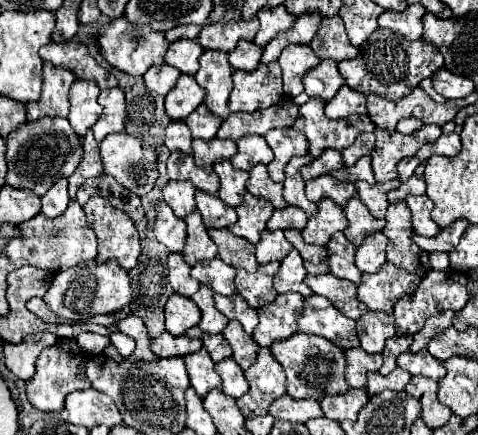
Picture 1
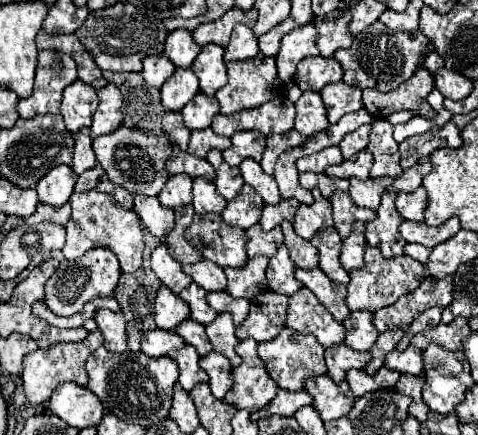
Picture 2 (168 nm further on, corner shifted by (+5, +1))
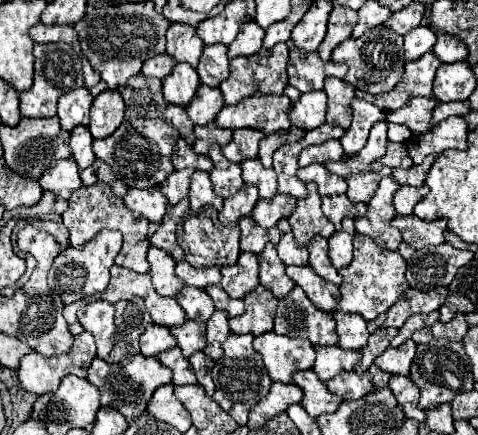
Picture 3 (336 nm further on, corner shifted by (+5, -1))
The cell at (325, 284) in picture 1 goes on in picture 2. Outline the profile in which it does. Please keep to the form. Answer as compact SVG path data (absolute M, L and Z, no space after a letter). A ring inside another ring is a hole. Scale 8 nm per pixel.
M296 268L296 278L316 294L316 298L320 300L320 304L338 320L342 322L344 318L348 318L350 310L346 306L346 286L344 284L336 284L330 282L330 278L326 278L326 274L322 274L322 270L310 268L310 270L302 270Z

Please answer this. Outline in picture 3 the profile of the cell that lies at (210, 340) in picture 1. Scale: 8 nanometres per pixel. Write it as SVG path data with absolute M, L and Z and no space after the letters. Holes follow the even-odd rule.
M186 320L182 326L172 328L170 332L176 336L178 346L182 348L186 358L190 358L194 352L200 352L206 348L206 324L204 322Z

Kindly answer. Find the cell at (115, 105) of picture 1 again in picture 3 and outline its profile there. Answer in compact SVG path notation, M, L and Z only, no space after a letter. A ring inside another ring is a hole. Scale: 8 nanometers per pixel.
M104 90L92 102L88 130L92 138L106 138L122 124L122 118L124 118L124 100L120 92Z

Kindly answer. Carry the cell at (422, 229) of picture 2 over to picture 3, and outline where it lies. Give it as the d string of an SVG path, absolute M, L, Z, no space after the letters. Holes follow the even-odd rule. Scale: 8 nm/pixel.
M396 216L394 226L402 232L402 240L410 244L412 248L420 250L426 246L440 246L446 232L446 218L440 218L436 222L424 222L418 216Z

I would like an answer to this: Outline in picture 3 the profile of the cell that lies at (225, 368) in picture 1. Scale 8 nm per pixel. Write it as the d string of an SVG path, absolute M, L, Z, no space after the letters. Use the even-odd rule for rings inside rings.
M196 352L194 356L190 356L190 364L194 366L194 372L198 376L198 382L204 386L206 394L212 396L214 394L214 382L212 382L212 376L210 376L210 370L214 366L214 360L210 356L206 356L204 352Z

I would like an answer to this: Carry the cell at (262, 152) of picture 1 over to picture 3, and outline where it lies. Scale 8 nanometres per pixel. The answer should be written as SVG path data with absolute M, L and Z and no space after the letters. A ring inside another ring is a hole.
M238 128L238 130L234 130L232 142L222 146L222 154L226 156L226 160L230 160L234 164L240 164L248 158L256 158L258 156L258 144L264 136L266 134L262 130Z

